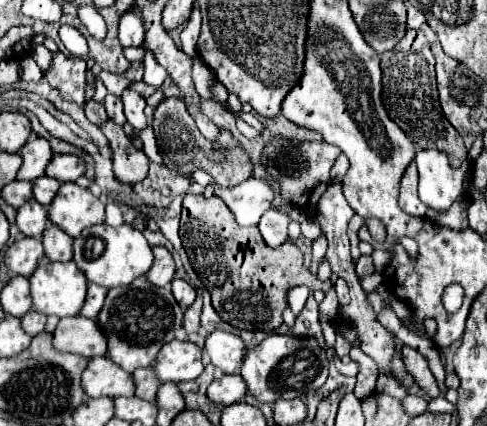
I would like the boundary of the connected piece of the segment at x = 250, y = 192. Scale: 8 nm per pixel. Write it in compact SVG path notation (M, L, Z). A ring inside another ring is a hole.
M203 170L193 172L193 180L205 188L213 186L215 196L219 196L229 206L229 210L233 212L235 222L239 226L255 226L259 222L259 216L267 208L271 208L273 190L265 180L249 178L249 180L241 182L239 186L223 188L217 182L213 182L213 178Z

